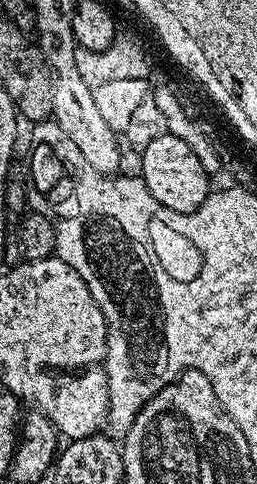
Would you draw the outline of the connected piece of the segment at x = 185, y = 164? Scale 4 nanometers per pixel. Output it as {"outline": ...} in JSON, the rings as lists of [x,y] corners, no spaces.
{"outline":[[[170,133],[158,136],[156,140],[151,140],[151,144],[147,144],[145,150],[140,151],[139,158],[139,176],[147,184],[155,200],[171,208],[171,212],[193,214],[208,200],[211,193],[211,176],[203,168],[203,164],[199,164],[199,156],[195,156],[191,148],[187,148],[187,144],[179,140],[179,136]]]}

